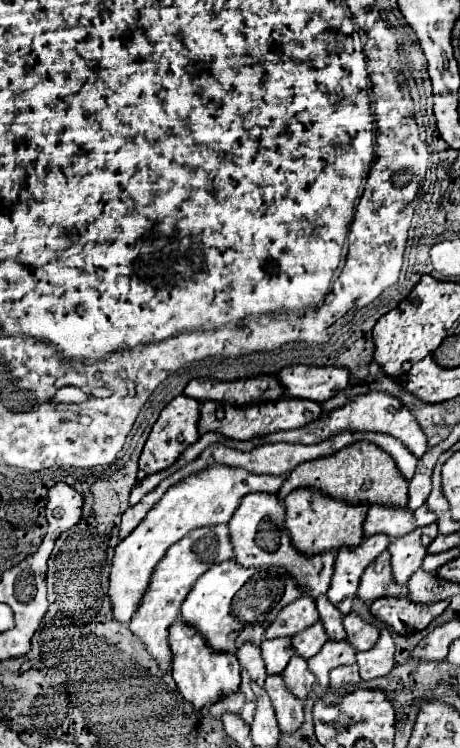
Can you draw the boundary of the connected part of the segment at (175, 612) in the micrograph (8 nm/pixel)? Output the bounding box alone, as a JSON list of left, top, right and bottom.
[130,524,234,670]

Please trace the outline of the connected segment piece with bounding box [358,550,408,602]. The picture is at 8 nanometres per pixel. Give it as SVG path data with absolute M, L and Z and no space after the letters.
M384 550L362 574L358 596L364 602L374 602L376 598L384 596L398 596L404 598L408 594L408 586L400 586L394 582L392 568L390 568L390 552Z

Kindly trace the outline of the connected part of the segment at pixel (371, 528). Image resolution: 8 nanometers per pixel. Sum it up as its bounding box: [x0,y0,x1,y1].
[364,504,436,540]

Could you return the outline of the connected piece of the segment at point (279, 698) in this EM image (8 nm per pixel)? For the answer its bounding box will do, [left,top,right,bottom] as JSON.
[264,674,304,732]

